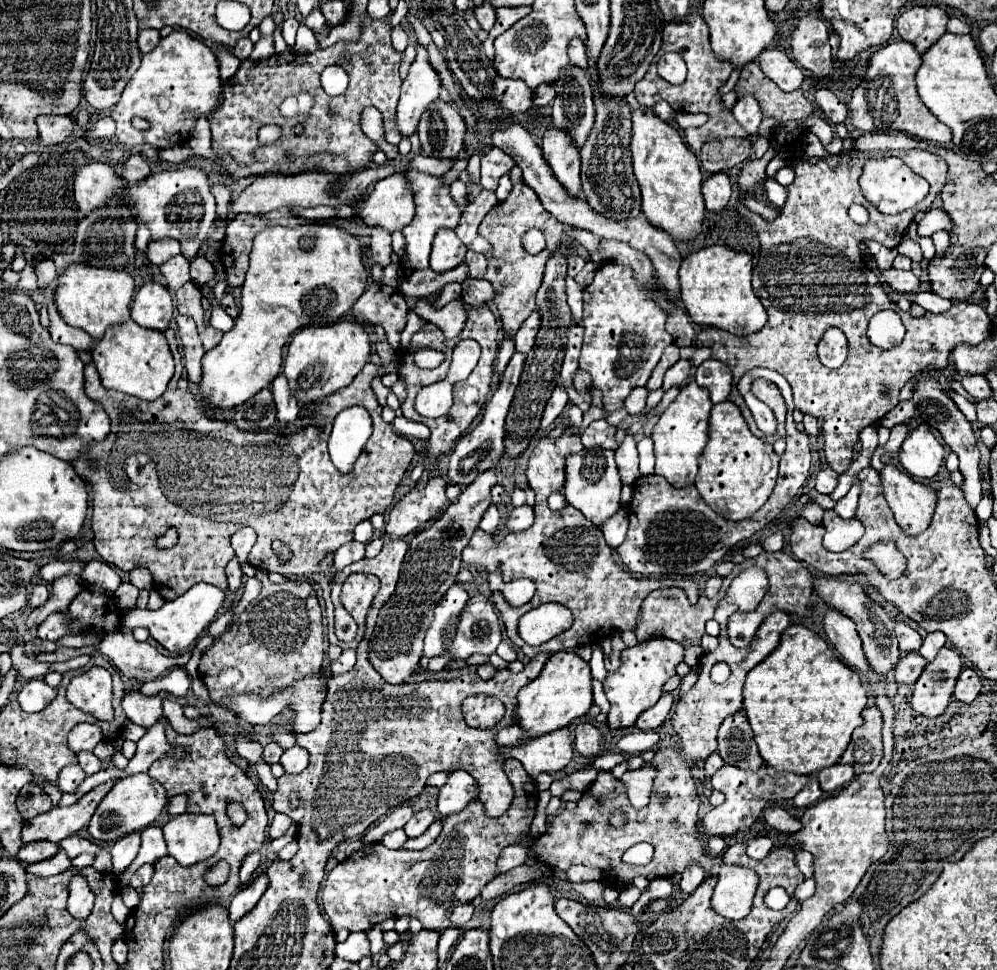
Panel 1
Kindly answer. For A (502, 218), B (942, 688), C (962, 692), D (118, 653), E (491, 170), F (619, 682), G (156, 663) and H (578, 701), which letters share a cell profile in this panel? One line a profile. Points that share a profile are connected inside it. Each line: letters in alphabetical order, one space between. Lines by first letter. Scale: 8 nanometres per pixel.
A
B
C
D G
E
F
H

